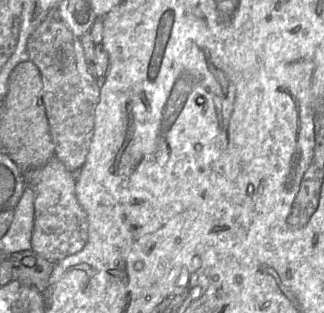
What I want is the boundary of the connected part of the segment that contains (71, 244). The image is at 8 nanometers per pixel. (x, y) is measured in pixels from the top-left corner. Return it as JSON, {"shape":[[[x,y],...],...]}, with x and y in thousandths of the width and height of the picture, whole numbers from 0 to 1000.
{"shape":[[[167,502],[136,530],[77,550],[74,562],[80,591],[108,613],[96,796],[164,837],[247,805],[272,773],[275,716],[269,684],[235,626],[231,556]]]}

